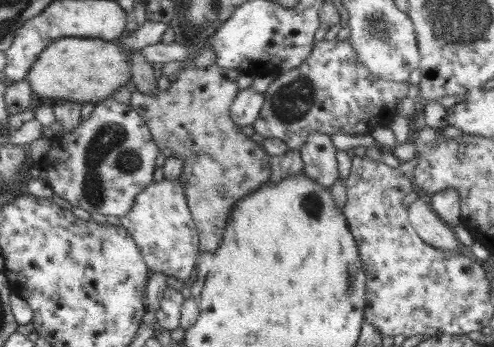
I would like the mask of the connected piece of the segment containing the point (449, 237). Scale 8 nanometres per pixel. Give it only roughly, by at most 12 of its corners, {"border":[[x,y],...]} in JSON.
{"border":[[420,193],[407,205],[416,234],[440,250],[463,250]]}

